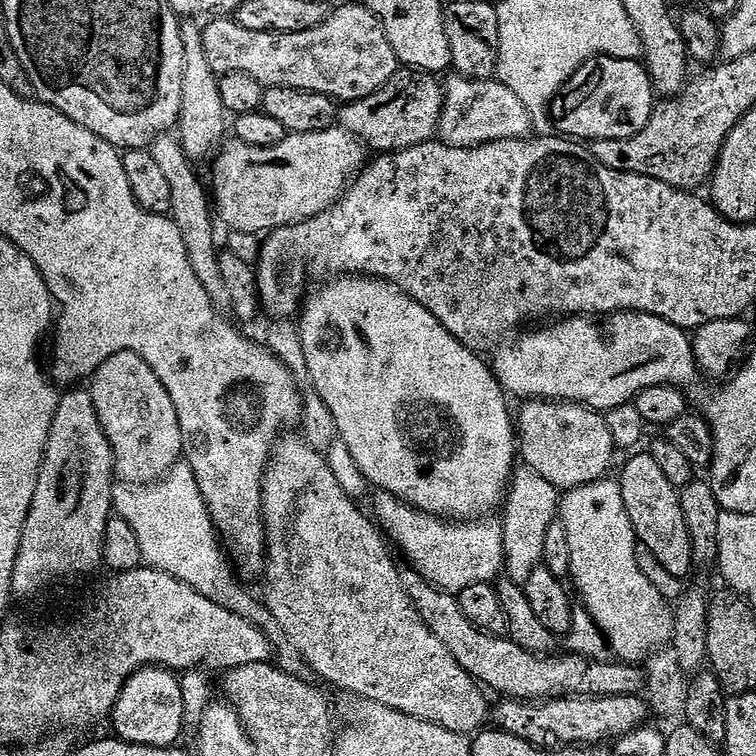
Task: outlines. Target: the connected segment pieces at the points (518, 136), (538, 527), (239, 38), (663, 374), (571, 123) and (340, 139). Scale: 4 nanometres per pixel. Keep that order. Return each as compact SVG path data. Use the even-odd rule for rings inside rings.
M453 75L453 80L449 84L443 85L444 90L444 109L440 119L439 139L443 143L454 146L455 148L477 148L490 142L499 140L523 140L529 135L528 132L534 127L532 115L522 106L522 101L514 90L510 90L499 79L490 80L468 80L465 76Z
M522 464L513 471L512 483L505 495L501 524L507 577L515 584L525 584L533 570L543 563L543 543L547 527L559 515L559 489L547 482L532 467Z
M363 3L344 4L337 12L336 9L329 11L322 26L314 26L314 30L298 30L298 34L246 30L232 18L209 20L212 21L202 28L206 59L218 77L245 72L250 74L250 78L258 78L258 82L265 88L310 90L314 94L326 94L337 102L347 102L374 94L374 90L386 86L386 82L390 82L390 78L398 70L394 46L390 46L390 38L386 38L386 30L380 24L380 18Z
M631 311L593 317L568 316L561 320L564 320L561 324L520 334L525 336L517 335L508 342L513 344L505 343L500 346L505 348L498 349L496 357L490 360L497 382L509 397L524 396L525 401L575 402L593 410L605 410L604 408L620 408L627 400L628 403L635 401L637 394L650 386L674 384L678 388L687 389L688 384L694 383L696 376L698 377L691 343L687 339L668 340L670 326L660 316Z
M595 56L565 82L550 105L555 131L580 142L630 138L646 126L654 107L654 89L647 67L640 60Z
M339 126L328 128L325 132L293 132L282 142L278 142L278 146L269 148L246 146L241 140L229 139L215 153L211 161L210 196L214 201L215 215L220 224L221 222L229 224L236 232L267 234L274 228L300 224L303 220L329 212L334 205L340 203L354 177L363 169L365 163L364 145L354 134L350 134Z

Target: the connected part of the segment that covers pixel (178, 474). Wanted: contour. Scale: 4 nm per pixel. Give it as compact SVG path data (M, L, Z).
M176 463L163 480L157 480L154 484L113 483L112 510L115 515L130 522L138 538L138 546L142 546L142 558L147 567L157 568L159 572L186 582L186 586L198 590L198 594L229 608L234 614L261 628L269 640L276 642L278 638L281 639L280 627L270 610L257 597L255 600L239 584L241 581L228 571L220 554L222 546L218 541L216 525L212 522L206 502L198 490L194 470L189 464Z

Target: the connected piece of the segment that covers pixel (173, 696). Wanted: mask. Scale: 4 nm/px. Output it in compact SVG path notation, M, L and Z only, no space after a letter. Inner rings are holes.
M163 666L139 668L124 684L118 702L112 708L110 723L117 737L127 744L147 748L170 748L186 732L180 676Z

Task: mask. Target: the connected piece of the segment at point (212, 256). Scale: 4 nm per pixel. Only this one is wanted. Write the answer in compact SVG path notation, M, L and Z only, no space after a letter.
M164 133L155 140L150 150L154 154L157 165L164 171L165 179L169 181L170 191L173 195L170 218L178 226L179 233L182 234L182 240L186 245L187 256L190 258L194 274L197 275L198 282L201 282L202 288L209 295L216 310L222 314L231 313L233 302L226 282L222 279L220 252L218 247L216 248L216 236L214 234L216 224L209 193L205 185L203 188L194 172L193 163L185 154L180 140L175 135Z

